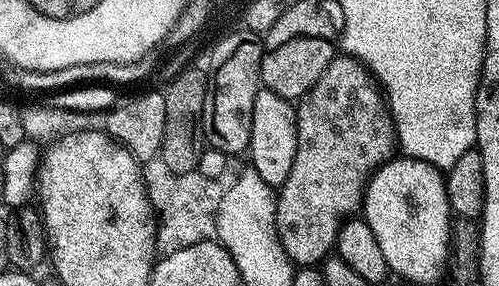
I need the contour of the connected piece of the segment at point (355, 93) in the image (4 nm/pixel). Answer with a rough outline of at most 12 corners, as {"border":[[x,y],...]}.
{"border":[[335,55],[297,101],[296,162],[276,192],[296,266],[335,251],[395,155],[386,97]]}

